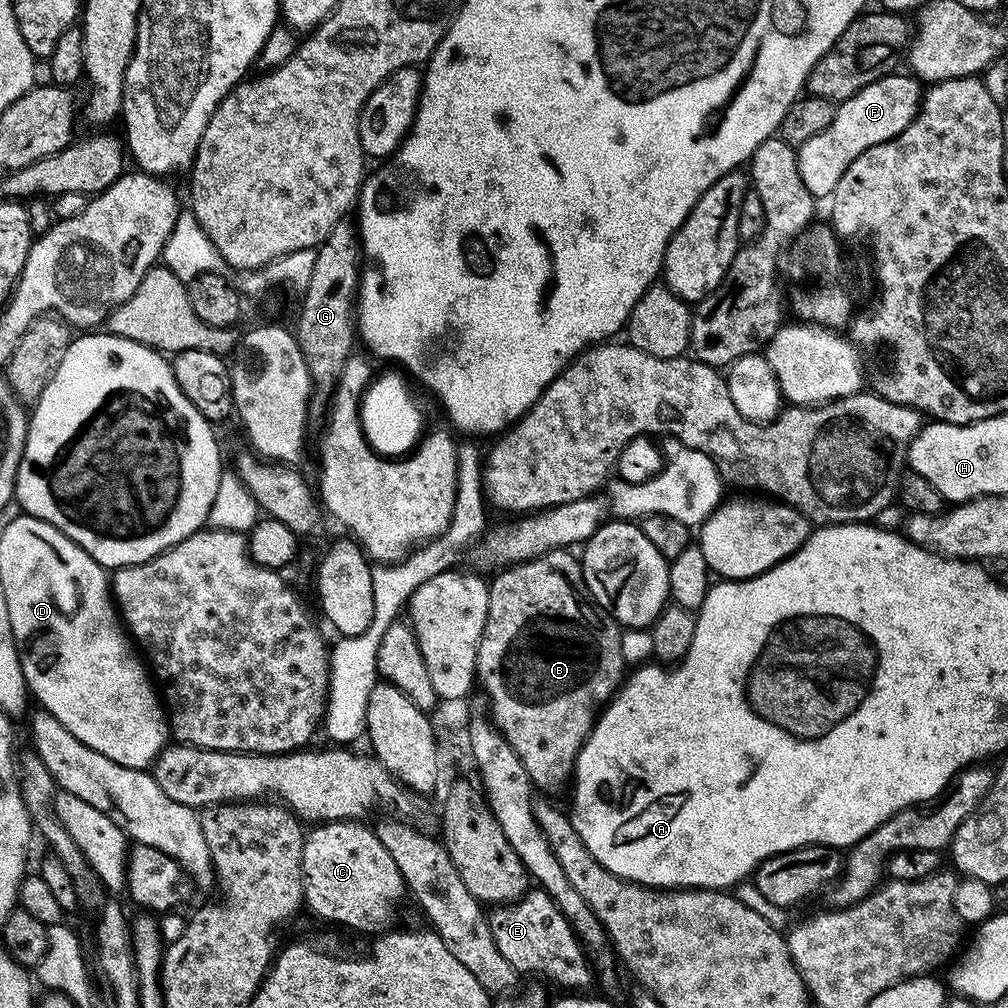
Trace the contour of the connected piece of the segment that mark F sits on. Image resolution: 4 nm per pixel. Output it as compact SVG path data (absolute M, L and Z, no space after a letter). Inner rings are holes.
M889 74L880 80L870 82L858 94L839 101L836 104L834 122L822 130L822 134L814 134L810 142L800 145L796 153L798 174L802 174L802 182L806 182L806 190L817 198L831 197L834 186L838 186L838 178L846 174L846 166L862 154L862 150L870 150L870 146L878 146L906 130L920 109L922 95L921 81L915 75L896 76Z

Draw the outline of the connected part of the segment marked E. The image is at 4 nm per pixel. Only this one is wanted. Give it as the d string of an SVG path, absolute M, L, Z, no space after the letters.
M529 890L513 904L493 907L488 925L502 958L514 966L517 974L524 975L525 972L528 976L545 976L549 985L568 988L564 990L588 990L594 984L594 969L571 924L544 892Z

